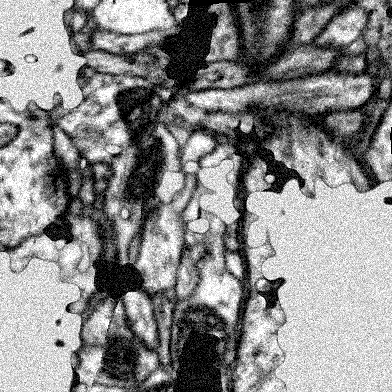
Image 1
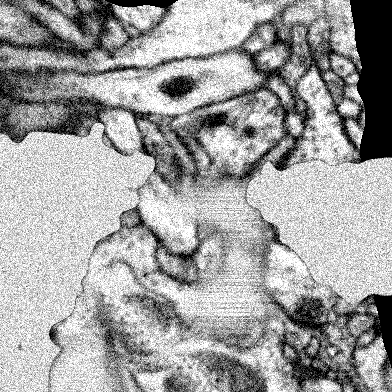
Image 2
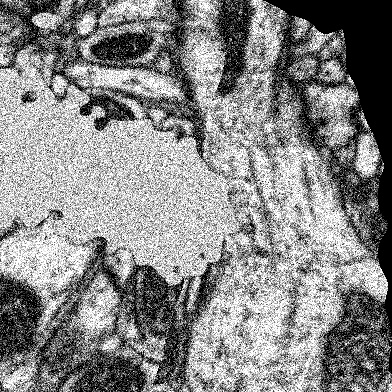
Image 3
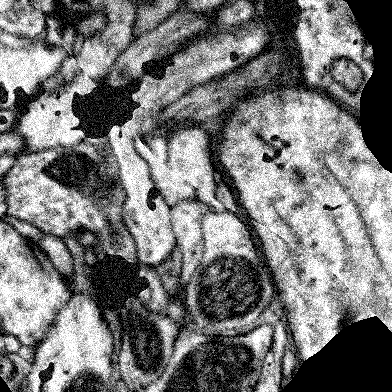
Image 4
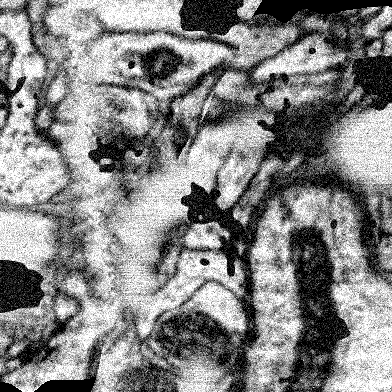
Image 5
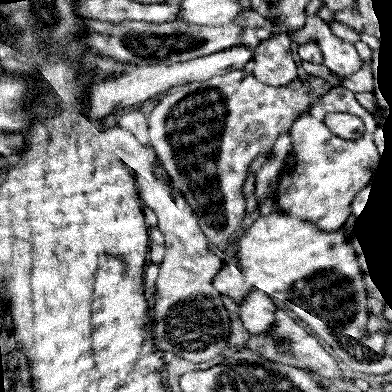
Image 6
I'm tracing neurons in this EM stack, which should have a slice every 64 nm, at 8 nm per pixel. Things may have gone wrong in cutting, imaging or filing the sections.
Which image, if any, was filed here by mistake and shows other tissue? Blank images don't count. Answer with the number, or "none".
none

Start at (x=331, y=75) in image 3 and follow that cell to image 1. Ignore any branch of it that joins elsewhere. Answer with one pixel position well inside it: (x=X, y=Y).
(x=355, y=64)

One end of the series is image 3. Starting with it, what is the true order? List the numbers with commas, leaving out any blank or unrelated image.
3, 6, 1, 4, 2, 5

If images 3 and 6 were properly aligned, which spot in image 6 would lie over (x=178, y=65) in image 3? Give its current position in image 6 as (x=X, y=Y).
(x=103, y=67)

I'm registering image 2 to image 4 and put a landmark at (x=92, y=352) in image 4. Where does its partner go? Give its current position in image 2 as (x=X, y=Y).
(x=278, y=283)

